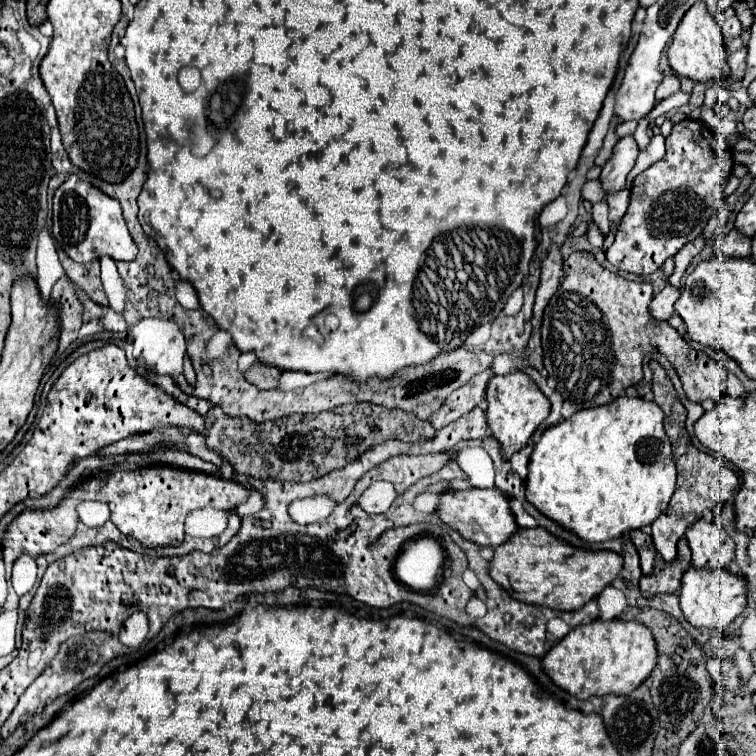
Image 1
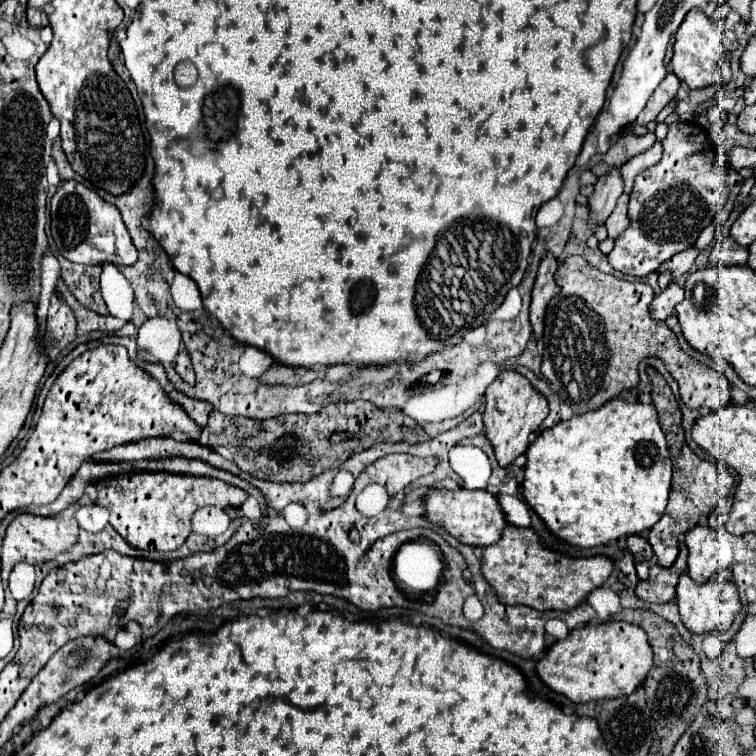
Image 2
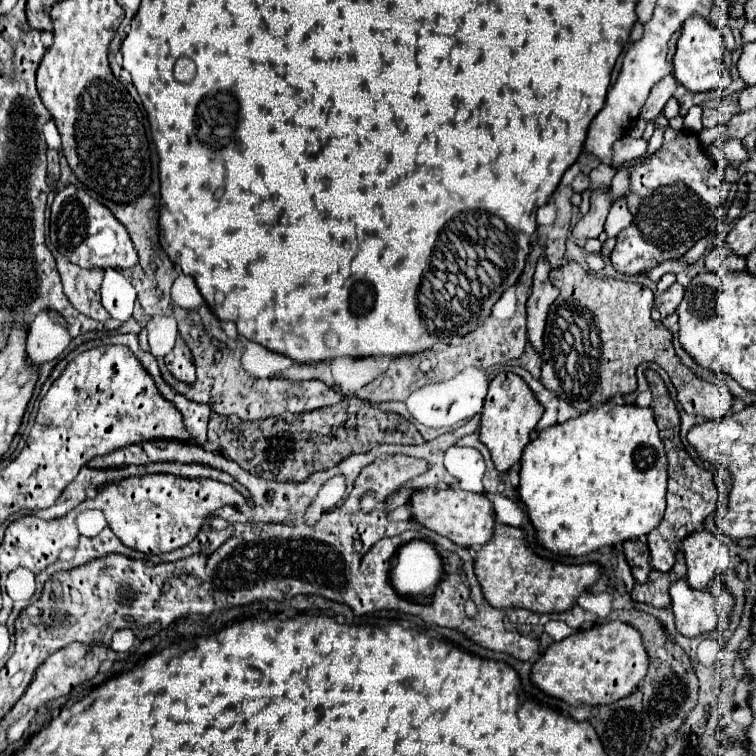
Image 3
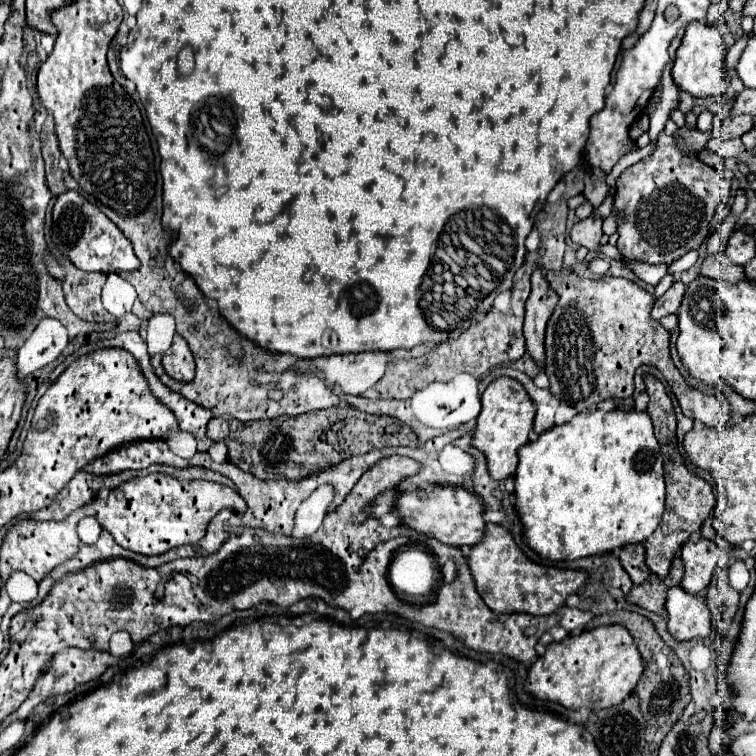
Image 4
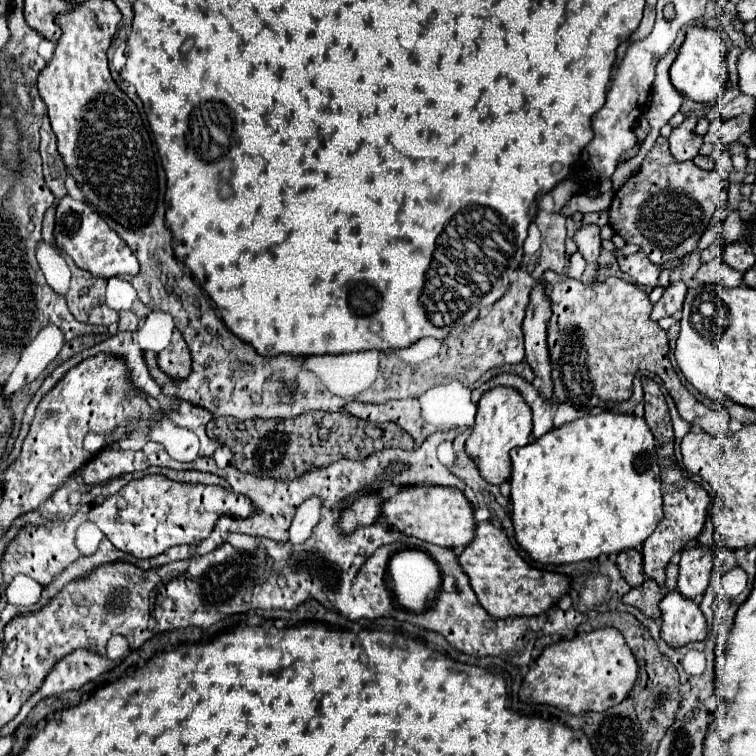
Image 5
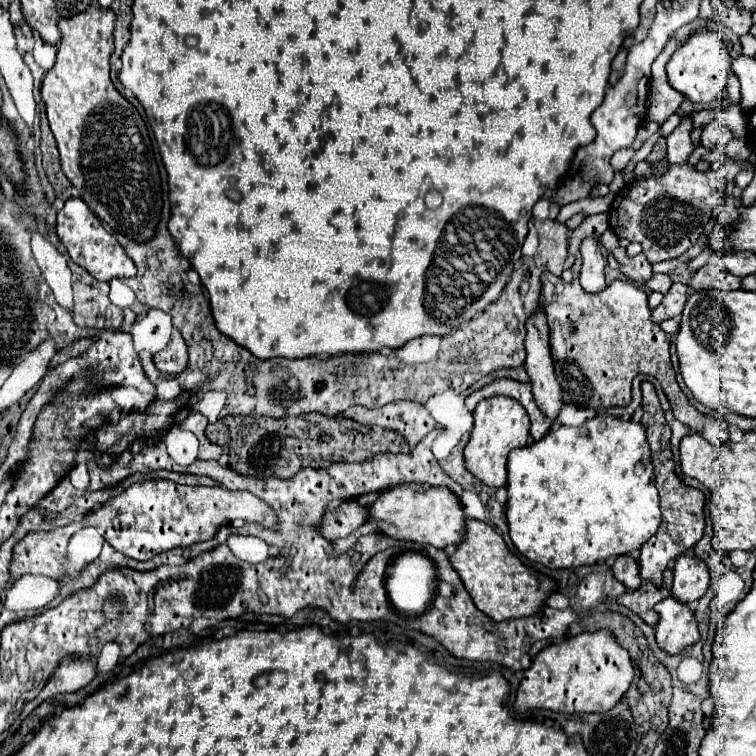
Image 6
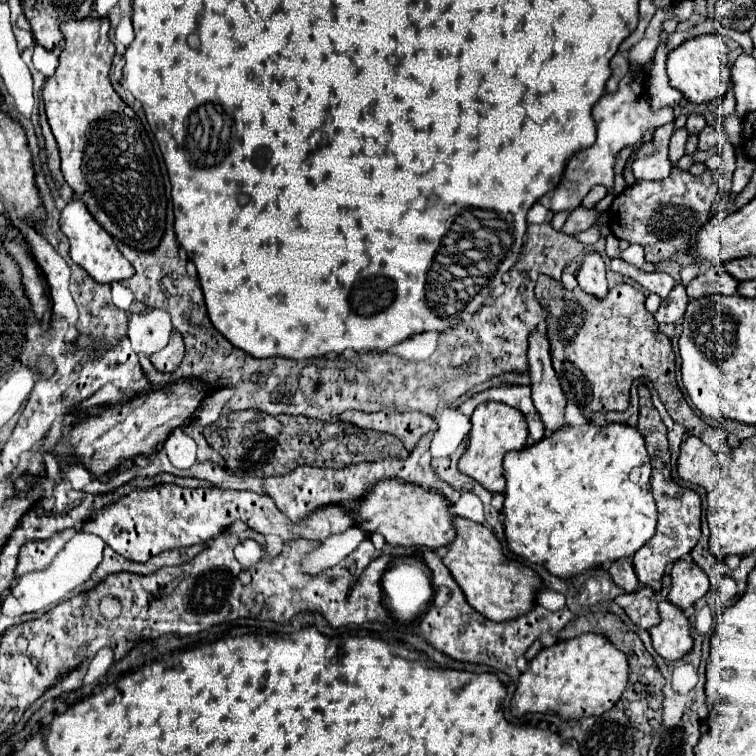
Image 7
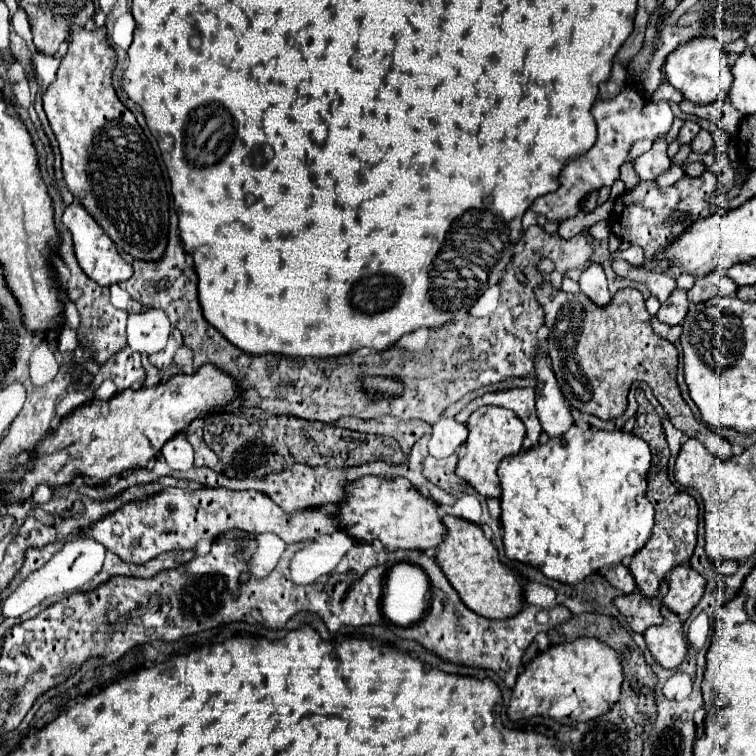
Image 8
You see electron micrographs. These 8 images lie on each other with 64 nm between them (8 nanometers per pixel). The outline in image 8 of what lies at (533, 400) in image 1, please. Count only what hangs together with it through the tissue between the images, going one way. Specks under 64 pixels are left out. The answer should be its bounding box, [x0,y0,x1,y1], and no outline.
[456,406,526,498]

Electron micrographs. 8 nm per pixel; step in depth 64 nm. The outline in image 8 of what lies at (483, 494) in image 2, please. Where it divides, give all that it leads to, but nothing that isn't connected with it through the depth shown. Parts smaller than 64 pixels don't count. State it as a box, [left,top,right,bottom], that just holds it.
[338,476,446,550]

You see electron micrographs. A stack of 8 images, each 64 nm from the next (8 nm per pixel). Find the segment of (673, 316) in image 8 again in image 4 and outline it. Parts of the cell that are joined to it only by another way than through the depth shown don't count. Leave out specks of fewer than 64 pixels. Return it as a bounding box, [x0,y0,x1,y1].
[652,282,686,320]

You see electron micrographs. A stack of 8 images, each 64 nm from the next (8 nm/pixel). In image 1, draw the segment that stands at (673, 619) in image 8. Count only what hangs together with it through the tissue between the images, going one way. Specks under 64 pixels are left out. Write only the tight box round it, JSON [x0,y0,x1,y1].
[680,568,748,632]

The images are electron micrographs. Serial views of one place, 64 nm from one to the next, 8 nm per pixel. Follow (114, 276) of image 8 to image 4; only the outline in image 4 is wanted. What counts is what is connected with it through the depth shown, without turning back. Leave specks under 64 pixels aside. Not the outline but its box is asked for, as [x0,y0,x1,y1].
[52,190,140,272]

